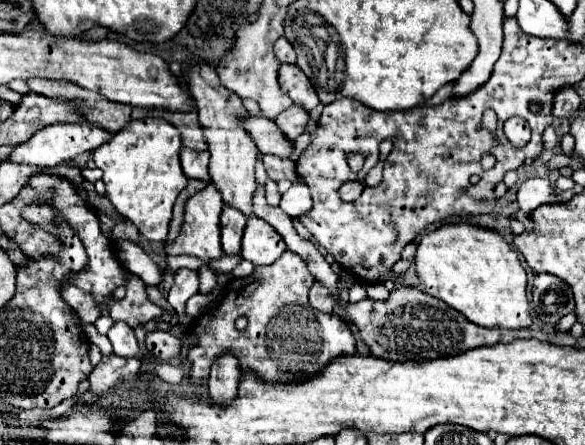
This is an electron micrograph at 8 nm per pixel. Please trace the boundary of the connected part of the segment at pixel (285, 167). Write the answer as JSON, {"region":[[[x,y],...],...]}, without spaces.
{"region":[[[263,156],[263,164],[265,170],[269,174],[271,180],[279,182],[279,180],[295,180],[297,172],[295,172],[295,162],[289,158],[279,158],[279,156]]]}

